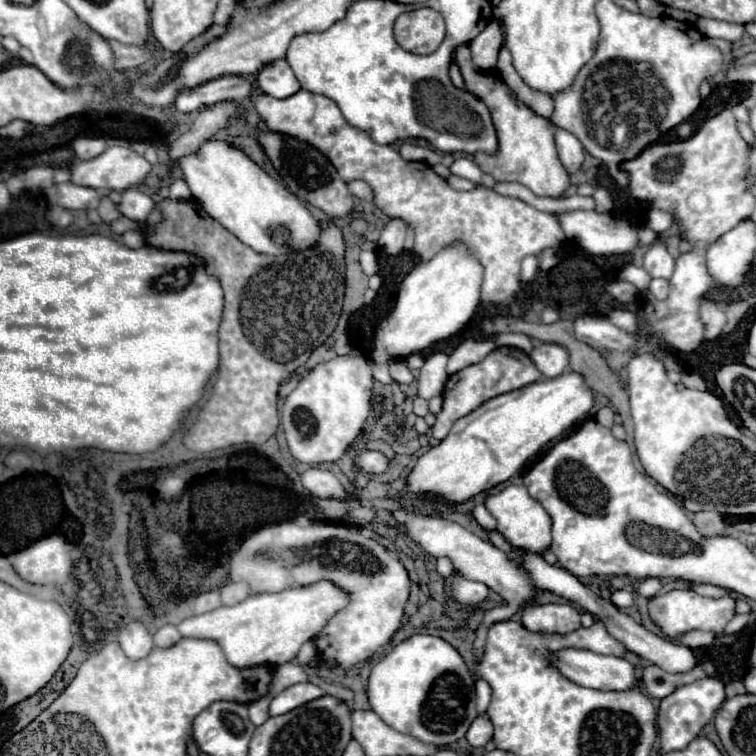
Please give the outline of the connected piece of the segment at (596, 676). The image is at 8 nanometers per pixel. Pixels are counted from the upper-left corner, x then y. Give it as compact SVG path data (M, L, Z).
M566 648L554 654L554 666L572 682L594 690L626 692L638 682L634 666L616 656L604 656L590 650Z

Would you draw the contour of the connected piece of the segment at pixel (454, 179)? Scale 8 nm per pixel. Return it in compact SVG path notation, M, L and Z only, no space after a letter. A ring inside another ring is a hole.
M450 176L448 178L448 184L454 188L454 190L474 190L474 188L480 188L482 184L474 184L466 178L458 178L458 176Z

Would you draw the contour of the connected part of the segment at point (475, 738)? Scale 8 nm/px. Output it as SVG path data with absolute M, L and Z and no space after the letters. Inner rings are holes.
M478 716L478 718L472 722L470 730L466 732L468 744L474 746L474 748L482 748L482 746L486 746L486 742L488 742L490 738L492 738L490 720L488 720L486 716Z

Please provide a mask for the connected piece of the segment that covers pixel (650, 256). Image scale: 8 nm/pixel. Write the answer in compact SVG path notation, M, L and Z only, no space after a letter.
M654 242L646 254L644 254L644 270L652 276L652 278L664 278L668 280L674 272L674 258L670 256L670 252L666 250L666 246L662 242Z

